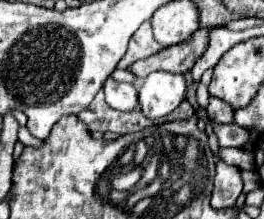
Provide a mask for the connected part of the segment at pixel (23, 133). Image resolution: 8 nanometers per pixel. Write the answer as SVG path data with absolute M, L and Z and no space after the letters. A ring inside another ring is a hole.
M26 126L20 127L18 130L18 140L22 142L25 146L32 146L35 148L39 148L44 144L44 141L38 140L37 138L33 137Z

